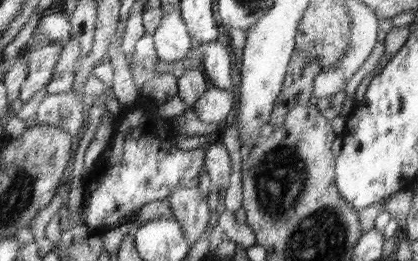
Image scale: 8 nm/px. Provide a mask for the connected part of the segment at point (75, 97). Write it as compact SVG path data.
M85 86L78 91L73 88L68 92L46 95L31 118L45 125L63 128L69 135L79 138L83 133L84 95Z

